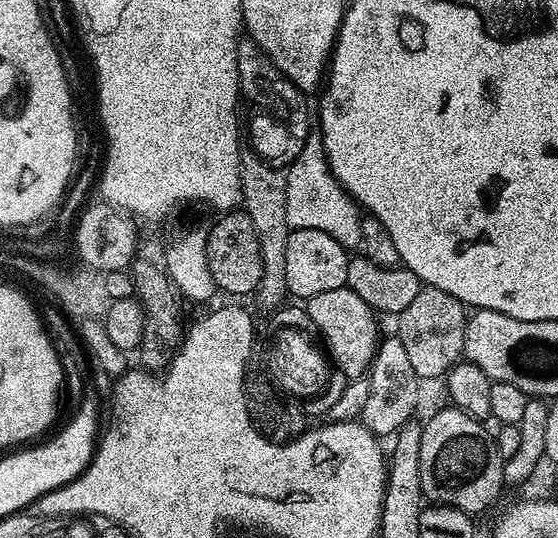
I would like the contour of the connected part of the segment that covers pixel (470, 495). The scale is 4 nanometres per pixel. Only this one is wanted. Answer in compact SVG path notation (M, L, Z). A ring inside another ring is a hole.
M446 406L440 412L435 412L432 414L428 420L425 420L423 424L423 433L421 434L421 490L423 491L424 501L430 502L431 504L448 504L450 508L456 508L462 512L469 512L472 514L478 514L478 512L483 512L495 499L499 496L499 491L505 488L503 483L503 461L505 457L497 450L495 445L495 437L493 435L492 429L487 429L488 426L484 421L473 418L469 414L465 414L459 408L454 406Z

